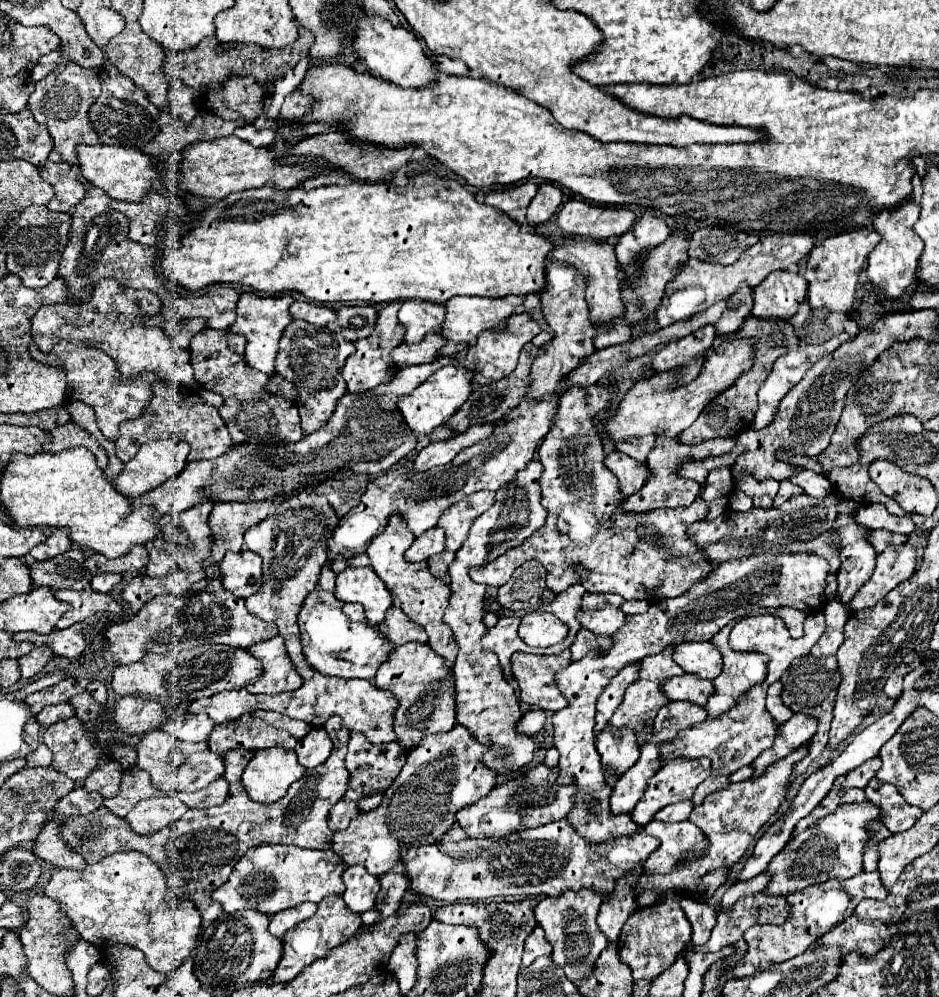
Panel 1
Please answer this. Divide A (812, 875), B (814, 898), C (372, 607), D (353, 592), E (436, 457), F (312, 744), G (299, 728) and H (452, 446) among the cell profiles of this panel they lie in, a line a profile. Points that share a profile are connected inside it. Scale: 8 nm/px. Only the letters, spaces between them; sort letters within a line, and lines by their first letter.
A
B
C D
E H
F
G

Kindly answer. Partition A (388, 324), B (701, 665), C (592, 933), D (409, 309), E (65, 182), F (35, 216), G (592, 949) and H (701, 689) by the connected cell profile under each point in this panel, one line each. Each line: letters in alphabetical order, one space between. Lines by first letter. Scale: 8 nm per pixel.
A
B
C G
D
E
F
H

